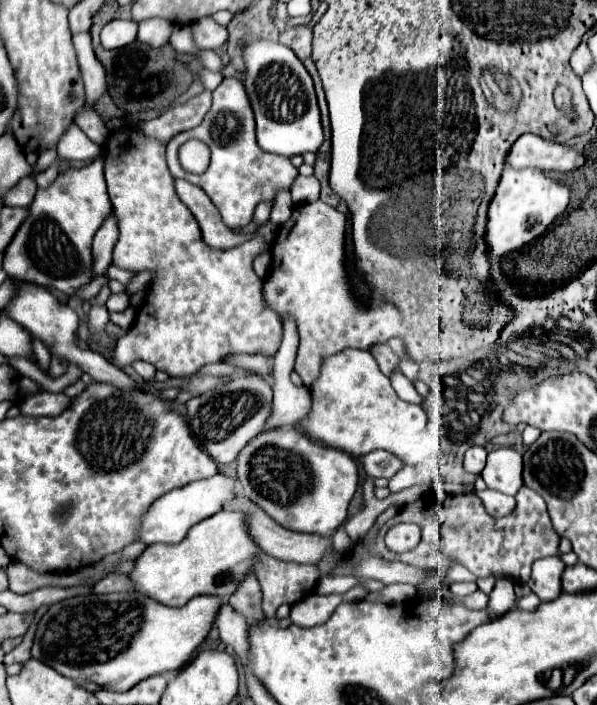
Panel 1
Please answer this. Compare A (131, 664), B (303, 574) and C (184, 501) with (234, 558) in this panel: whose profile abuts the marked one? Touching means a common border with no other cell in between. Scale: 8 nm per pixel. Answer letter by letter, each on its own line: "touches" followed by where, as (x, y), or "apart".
A: touches (180, 605)
B: touches (256, 562)
C: touches (187, 532)

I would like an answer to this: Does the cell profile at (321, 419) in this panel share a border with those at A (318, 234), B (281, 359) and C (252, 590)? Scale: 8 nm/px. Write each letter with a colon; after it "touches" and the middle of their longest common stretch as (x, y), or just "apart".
A: touches (323, 362)
B: touches (311, 405)
C: apart

